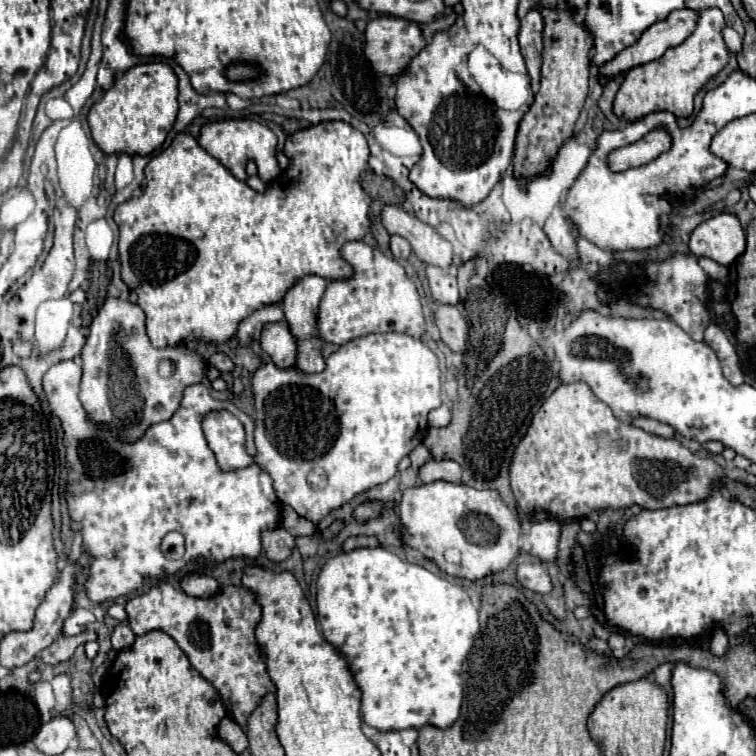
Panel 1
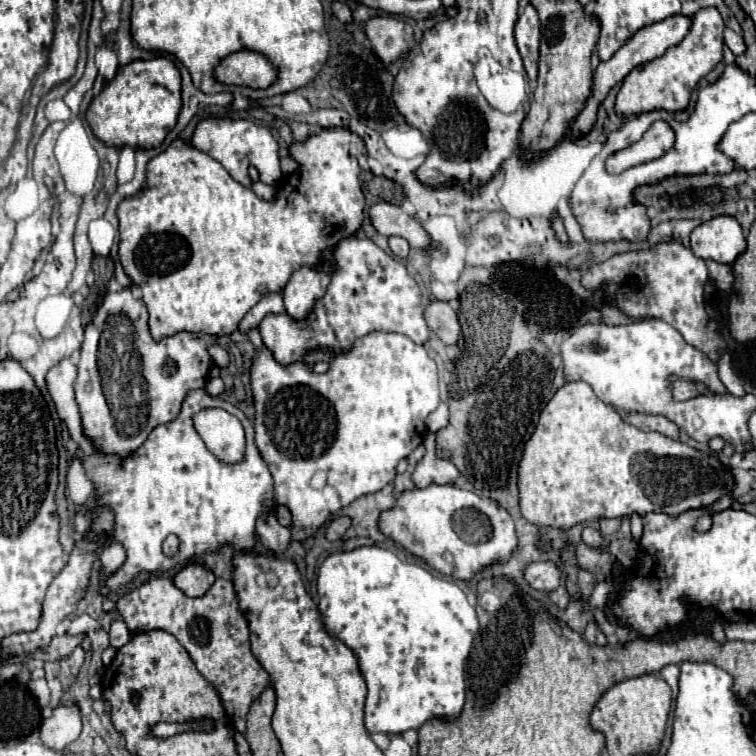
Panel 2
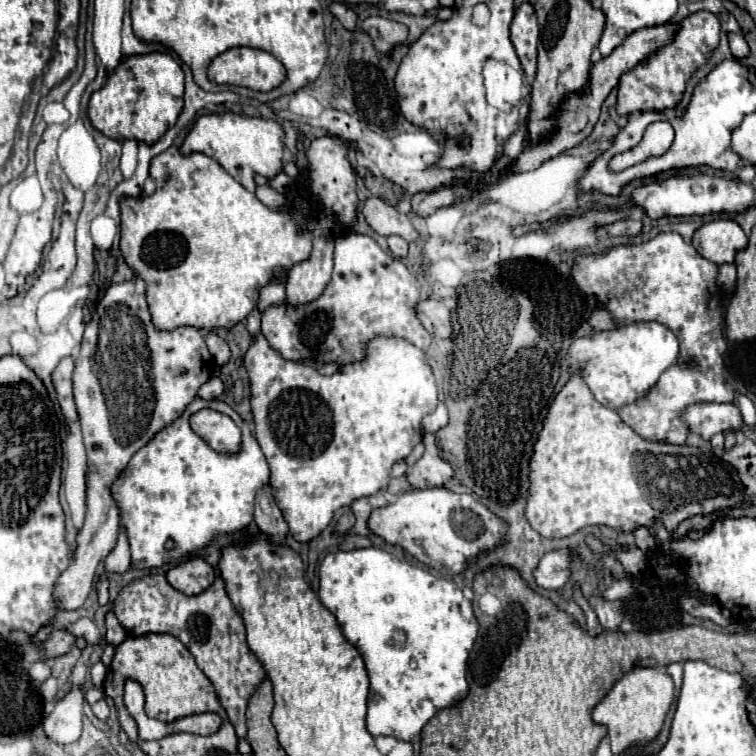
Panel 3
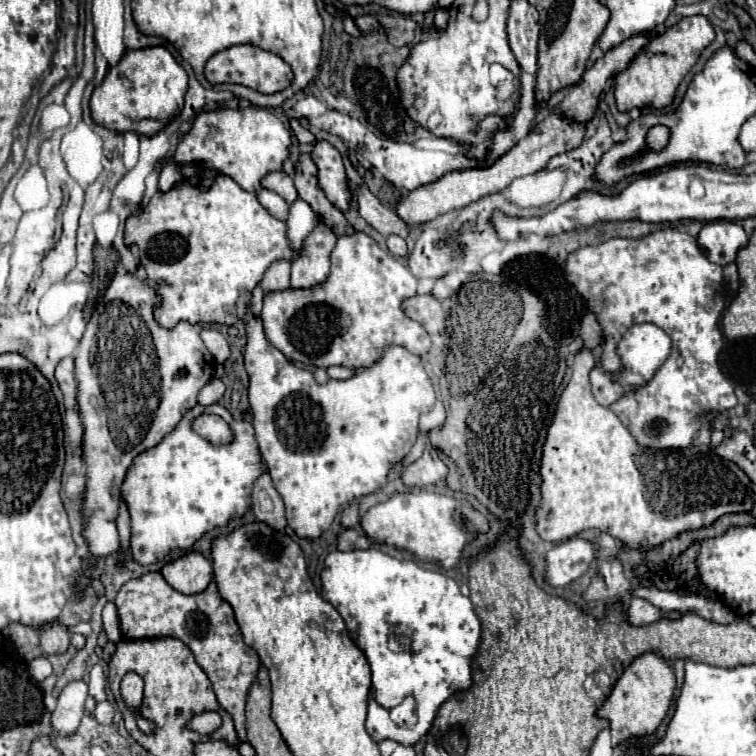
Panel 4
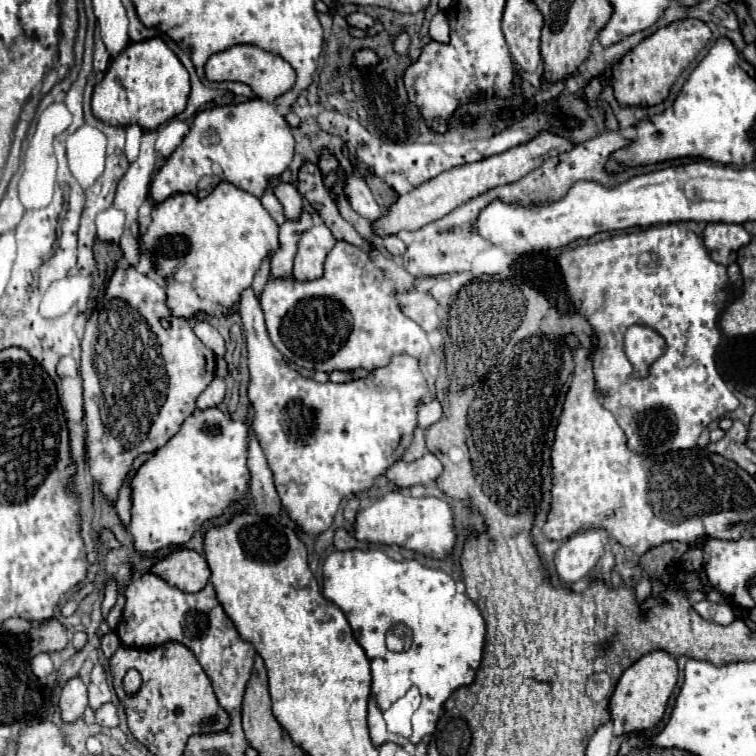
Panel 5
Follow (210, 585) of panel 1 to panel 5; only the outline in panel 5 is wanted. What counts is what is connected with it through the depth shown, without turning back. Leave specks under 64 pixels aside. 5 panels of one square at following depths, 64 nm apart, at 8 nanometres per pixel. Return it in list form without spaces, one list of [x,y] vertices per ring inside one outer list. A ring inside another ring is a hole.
[[[186,548],[170,552],[166,558],[156,562],[150,572],[184,592],[198,592],[210,578],[210,568],[204,556]]]

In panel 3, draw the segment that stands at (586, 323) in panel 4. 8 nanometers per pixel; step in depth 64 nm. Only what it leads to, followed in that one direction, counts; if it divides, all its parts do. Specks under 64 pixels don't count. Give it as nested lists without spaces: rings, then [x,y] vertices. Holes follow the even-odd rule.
[[[594,310],[590,320],[588,320],[592,332],[602,332],[602,330],[610,330],[614,326],[612,316],[606,310]]]

